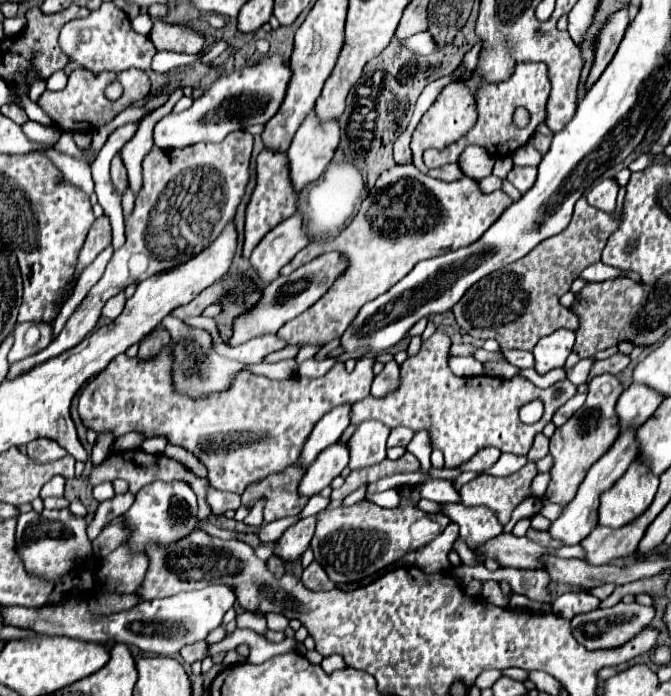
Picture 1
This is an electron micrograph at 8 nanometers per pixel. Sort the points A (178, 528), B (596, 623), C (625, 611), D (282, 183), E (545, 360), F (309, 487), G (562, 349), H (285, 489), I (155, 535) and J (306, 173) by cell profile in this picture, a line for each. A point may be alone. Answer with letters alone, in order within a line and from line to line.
A I
B C
D
E G
F
H
J

